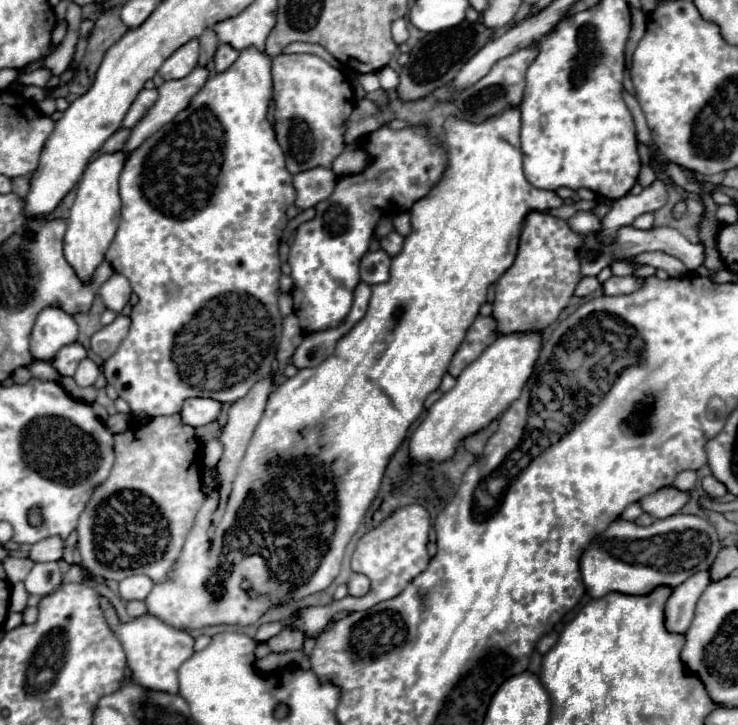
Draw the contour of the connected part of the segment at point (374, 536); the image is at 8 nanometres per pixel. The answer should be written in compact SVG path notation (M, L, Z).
M405 505L395 509L375 529L367 531L351 555L351 567L361 567L363 575L371 577L371 591L357 599L357 611L371 609L373 605L399 595L405 585L429 565L429 527L431 517L421 505Z

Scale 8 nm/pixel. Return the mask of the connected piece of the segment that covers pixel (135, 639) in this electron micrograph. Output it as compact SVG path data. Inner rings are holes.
M101 597L101 609L105 613L105 621L109 629L115 633L115 637L121 641L125 653L127 653L127 665L131 671L131 679L151 691L165 691L165 693L177 693L177 671L183 661L187 661L195 651L195 639L175 627L169 627L167 623L159 621L153 615L143 615L133 621L121 621L113 603L107 597Z

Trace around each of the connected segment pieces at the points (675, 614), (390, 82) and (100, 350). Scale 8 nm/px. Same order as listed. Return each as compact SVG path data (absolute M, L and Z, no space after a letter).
M703 569L695 575L691 575L685 583L681 583L675 593L669 597L665 605L665 617L667 617L667 629L673 633L685 633L693 621L695 605L705 591L705 587L711 583L709 569Z
M387 65L387 67L383 69L383 89L385 89L385 91L395 91L397 85L399 85L399 75L397 75L397 71Z
M117 315L117 319L111 325L103 327L101 331L97 331L91 337L91 351L95 351L103 361L107 357L111 357L111 353L115 353L115 349L119 347L119 343L123 341L123 337L127 335L129 325L131 325L129 317Z

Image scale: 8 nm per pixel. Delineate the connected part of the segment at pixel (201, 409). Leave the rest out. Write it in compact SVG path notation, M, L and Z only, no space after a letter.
M187 399L183 409L181 409L181 417L183 423L191 425L191 427L201 427L207 425L211 421L215 421L219 417L223 409L223 403L215 401L215 399Z

